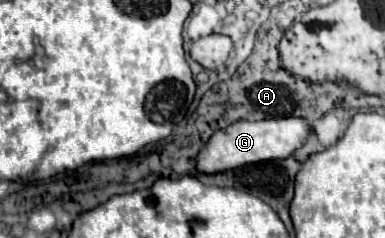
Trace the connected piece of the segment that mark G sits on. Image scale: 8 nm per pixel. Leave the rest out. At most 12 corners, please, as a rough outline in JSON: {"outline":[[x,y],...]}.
{"outline":[[295,116],[239,120],[197,154],[205,174],[283,160],[311,124]]}

